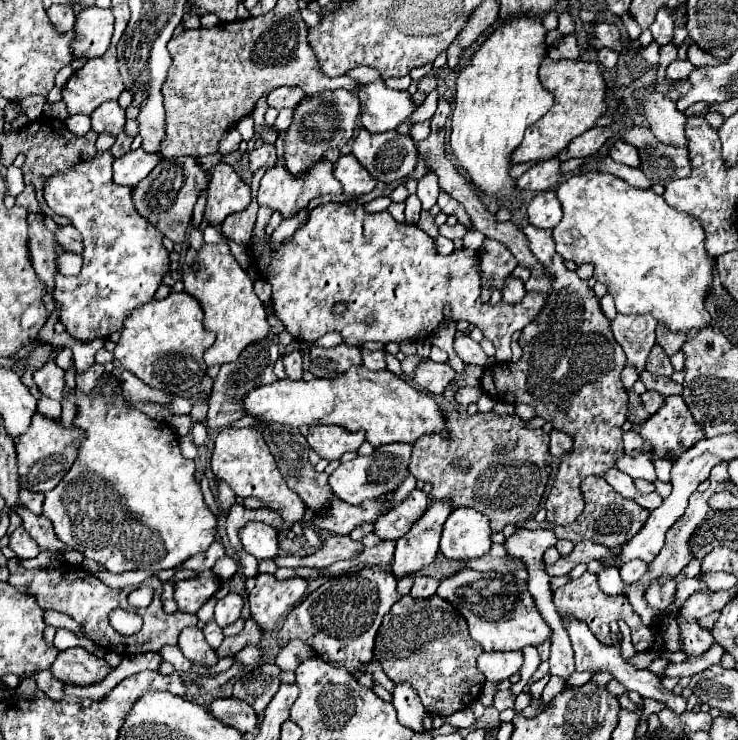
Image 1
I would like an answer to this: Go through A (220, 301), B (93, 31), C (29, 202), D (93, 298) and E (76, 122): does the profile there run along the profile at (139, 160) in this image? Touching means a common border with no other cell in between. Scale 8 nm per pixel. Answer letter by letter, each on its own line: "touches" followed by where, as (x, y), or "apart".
A: apart
B: apart
C: apart
D: touches (114, 180)
E: apart

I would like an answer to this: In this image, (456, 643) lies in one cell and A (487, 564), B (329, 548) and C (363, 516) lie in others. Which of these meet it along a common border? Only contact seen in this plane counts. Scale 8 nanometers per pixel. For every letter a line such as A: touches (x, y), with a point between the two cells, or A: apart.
A: apart
B: apart
C: apart

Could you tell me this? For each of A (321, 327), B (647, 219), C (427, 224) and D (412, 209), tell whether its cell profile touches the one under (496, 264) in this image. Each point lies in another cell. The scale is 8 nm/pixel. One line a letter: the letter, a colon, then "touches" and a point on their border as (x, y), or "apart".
A: touches (480, 279)
B: apart
C: apart
D: apart

